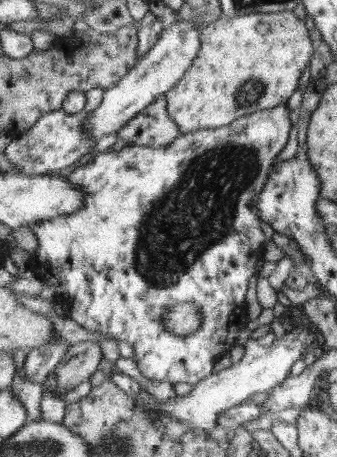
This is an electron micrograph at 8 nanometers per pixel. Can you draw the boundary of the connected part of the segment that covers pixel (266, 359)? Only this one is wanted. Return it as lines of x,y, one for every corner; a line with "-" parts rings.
301,318
298,325
286,327
282,338
276,338
269,346
258,345
250,339
248,351
238,365
227,367
217,374
202,379
188,395
178,396
168,403
144,403
145,413
152,422
162,422
165,417
184,422
190,429
204,431
218,425
219,415
244,403
256,393
270,392
276,386
284,383
292,373
292,367
303,359
306,351
318,341
318,331
310,326
308,319

